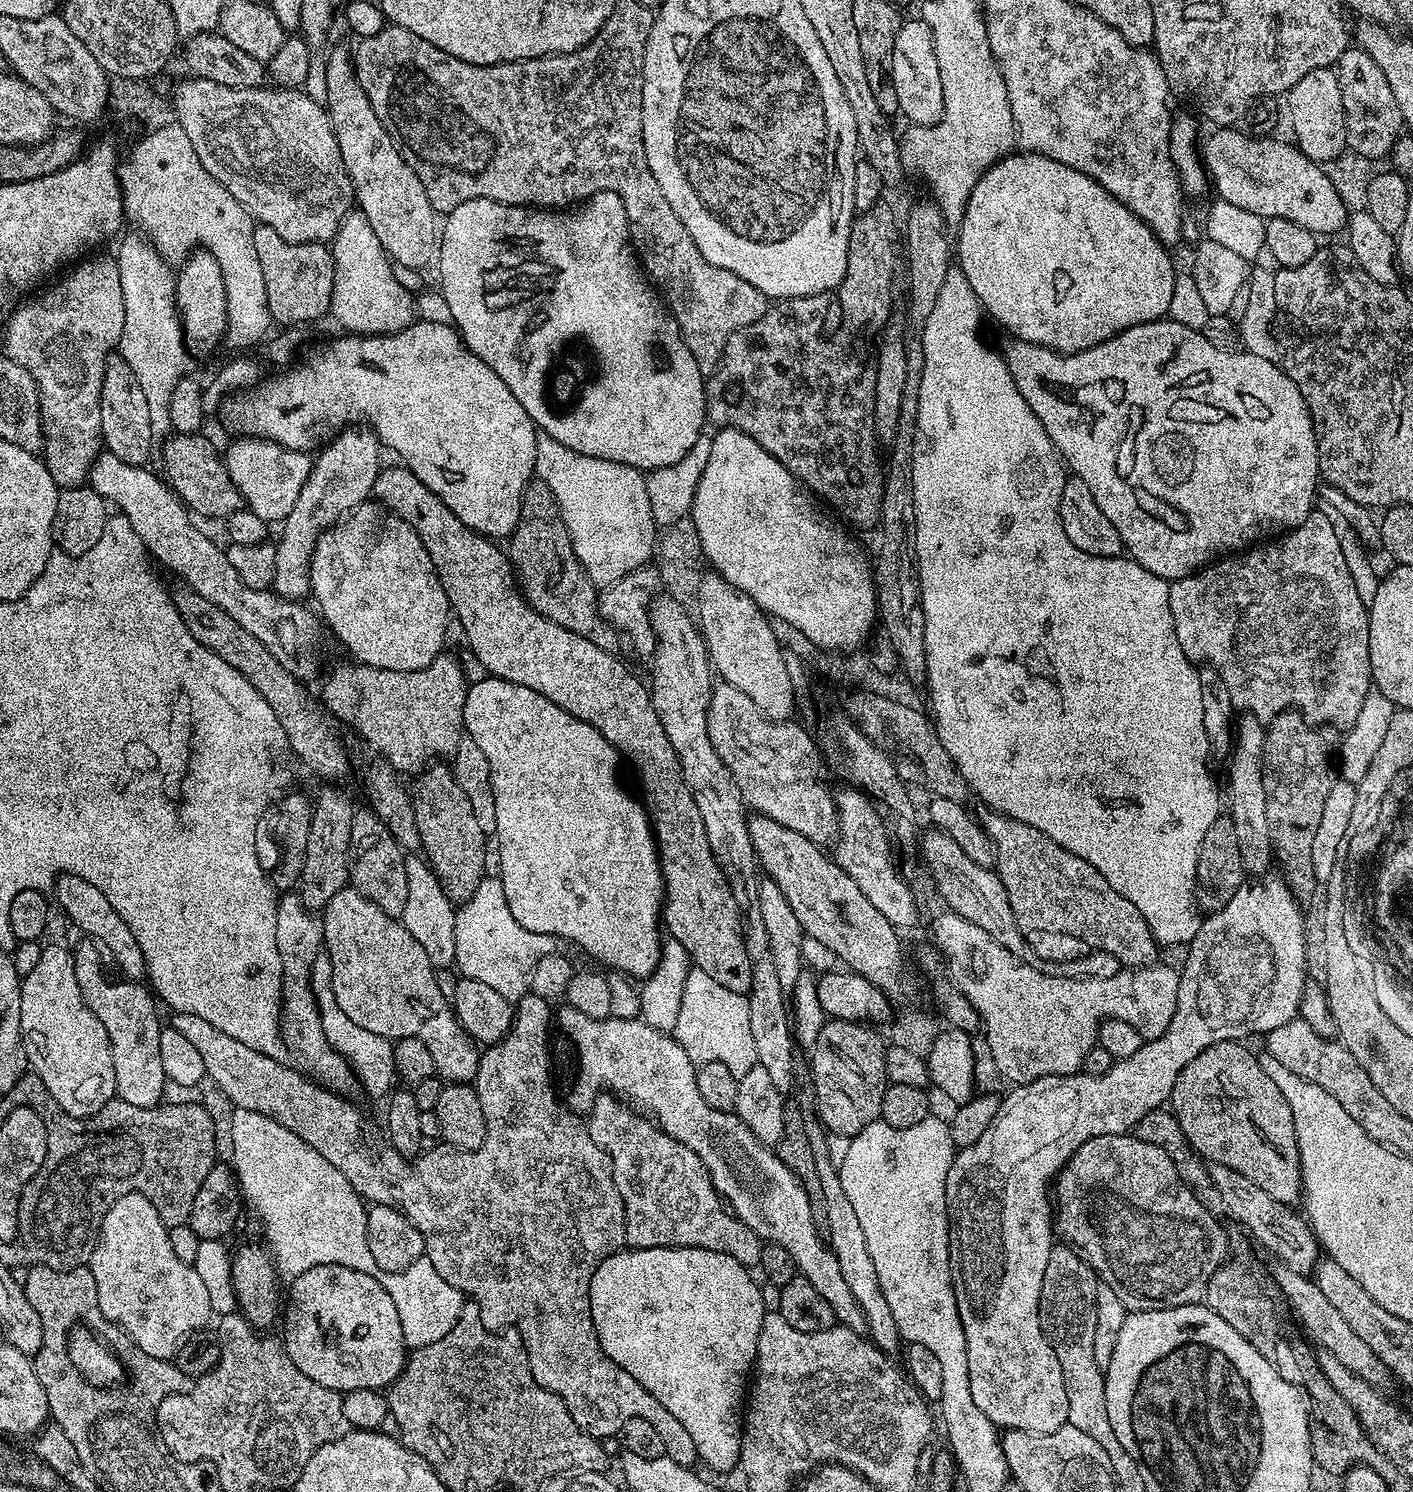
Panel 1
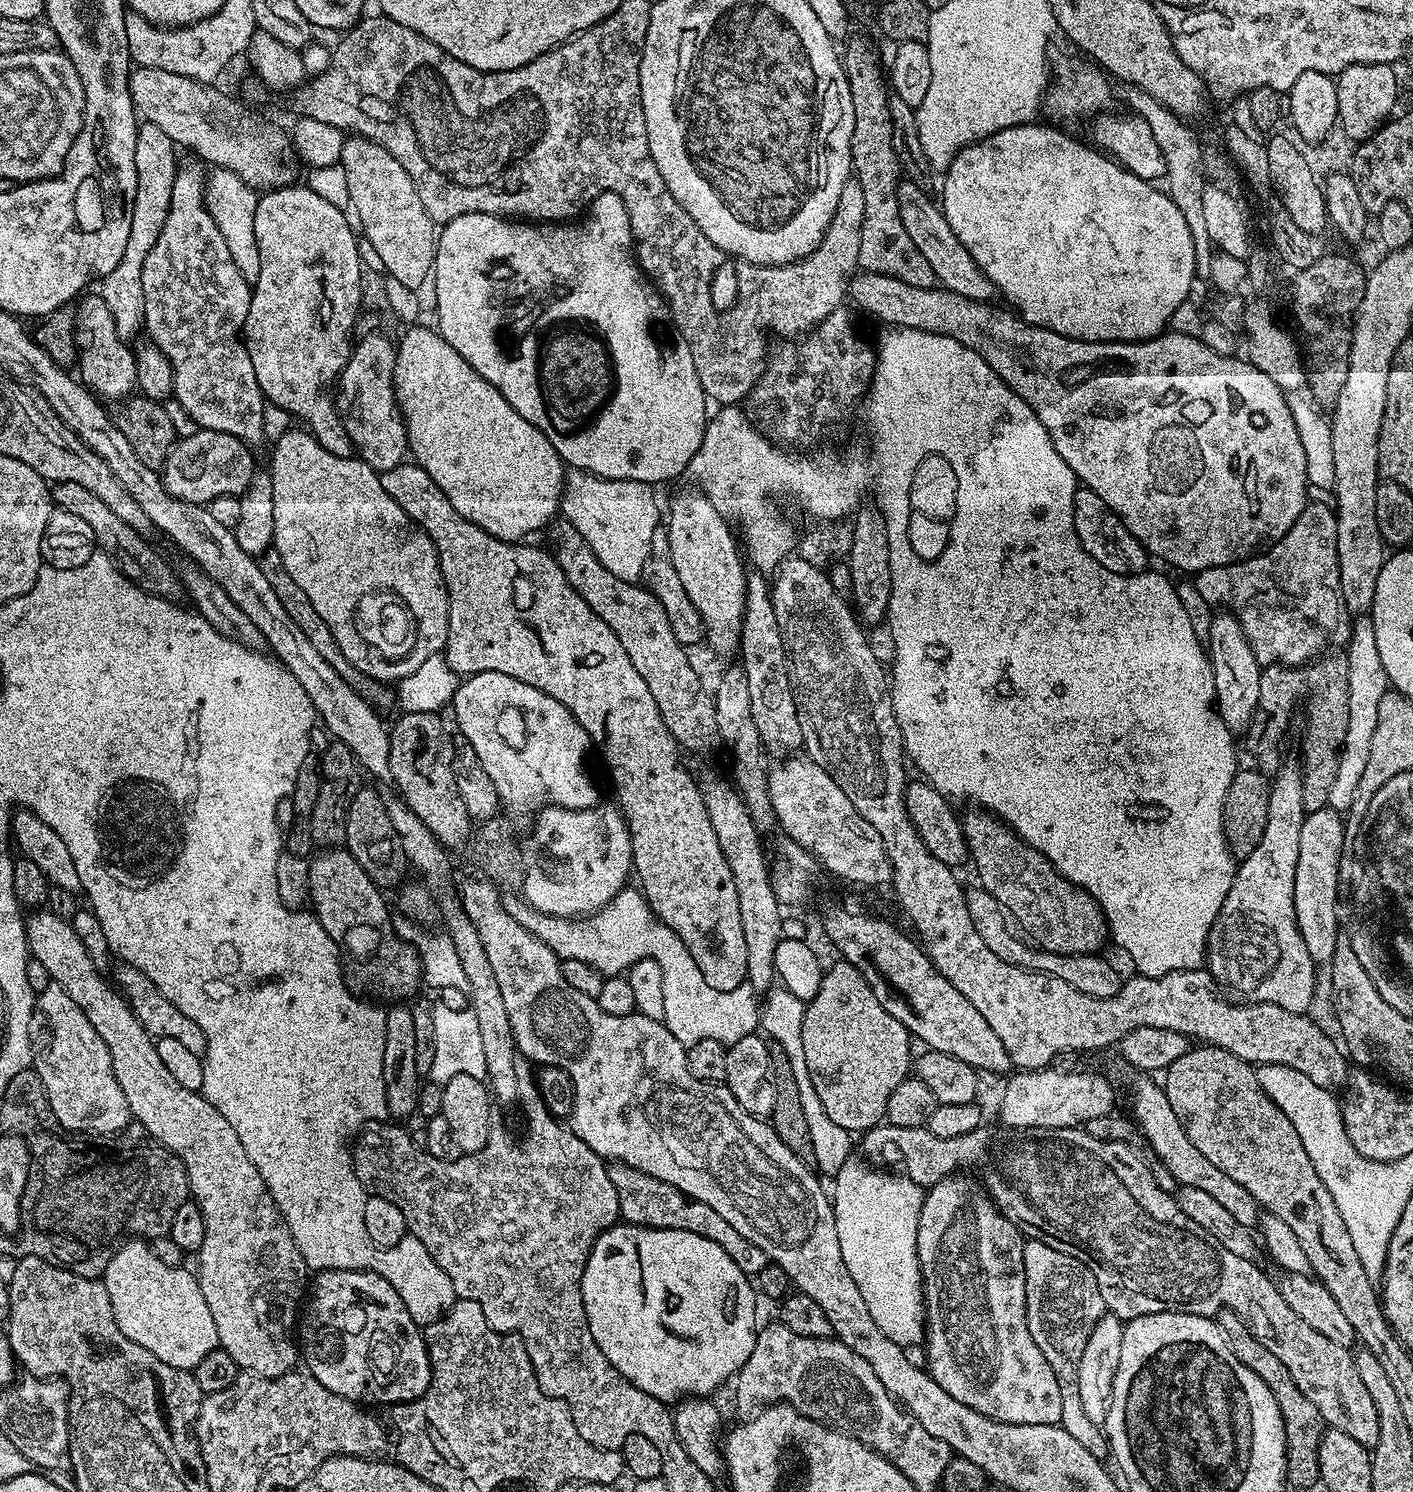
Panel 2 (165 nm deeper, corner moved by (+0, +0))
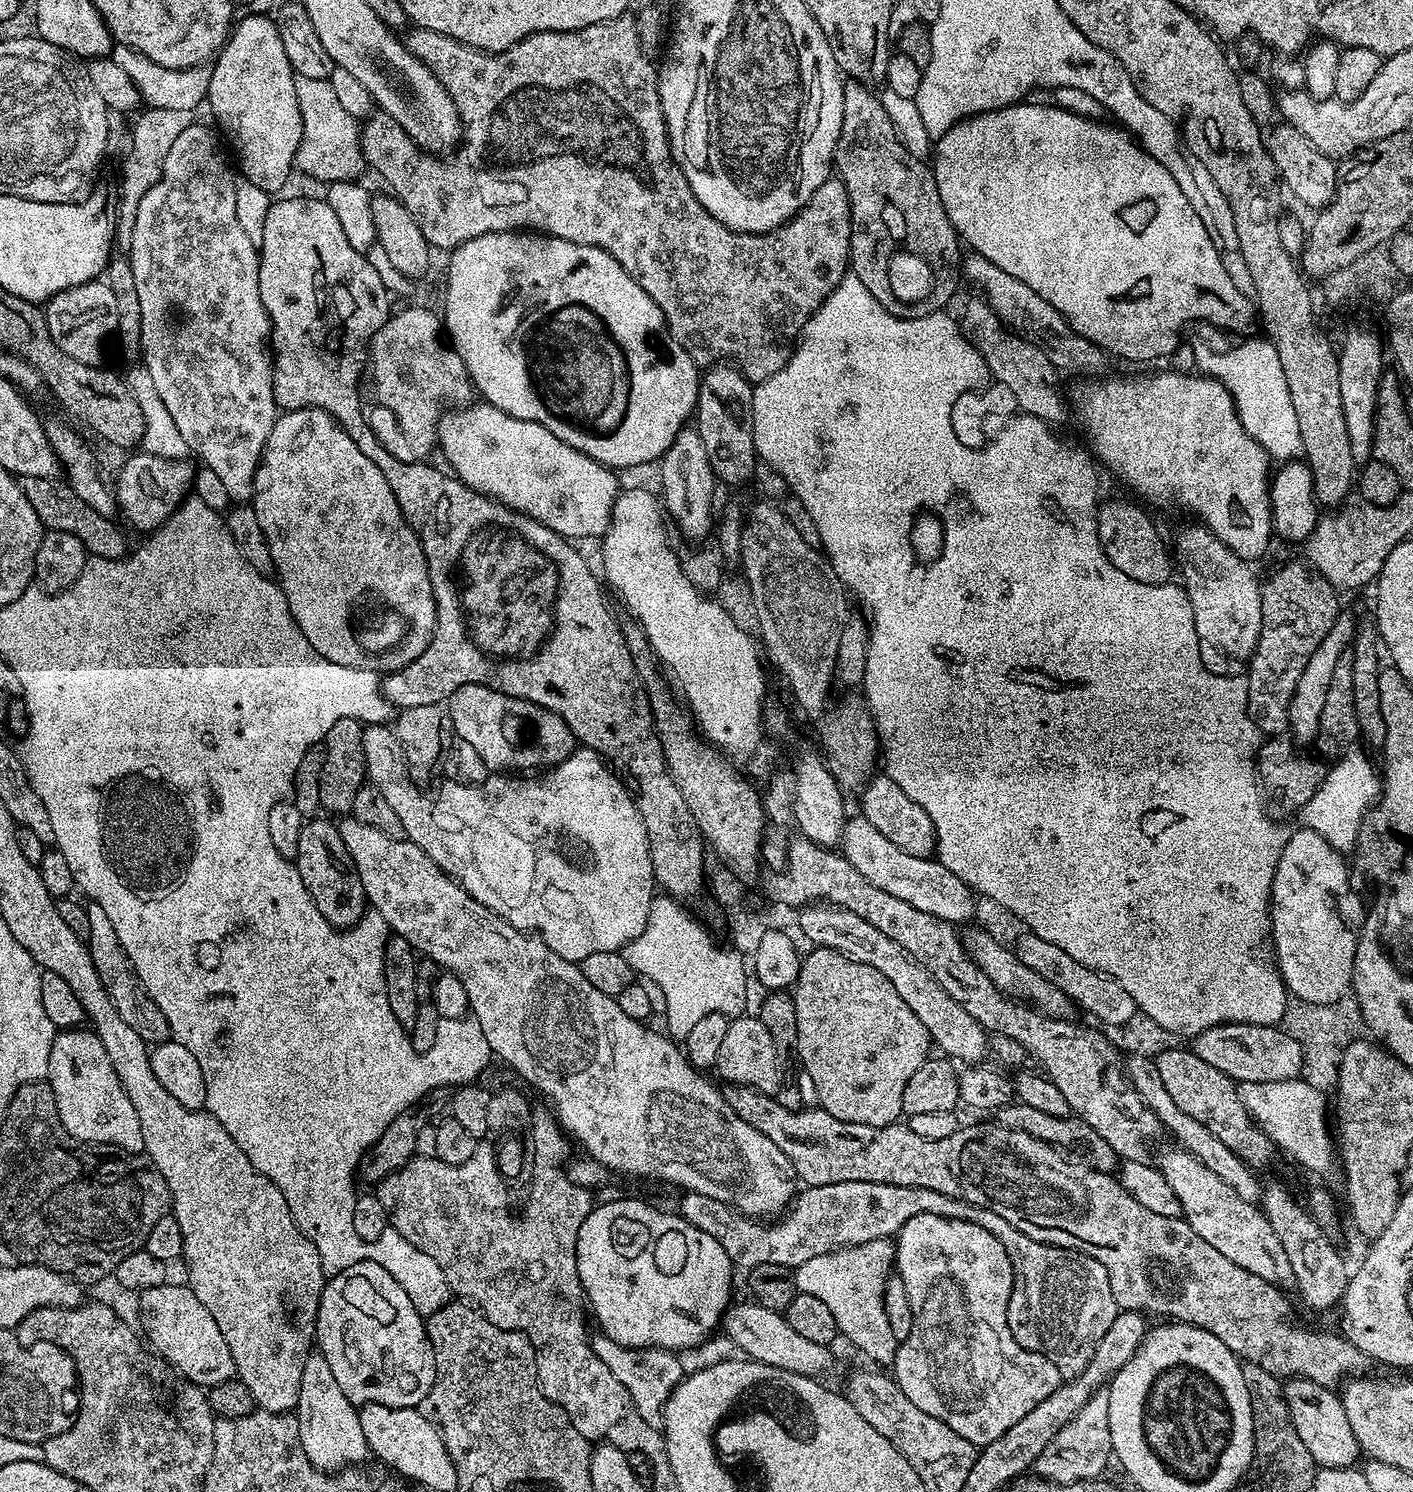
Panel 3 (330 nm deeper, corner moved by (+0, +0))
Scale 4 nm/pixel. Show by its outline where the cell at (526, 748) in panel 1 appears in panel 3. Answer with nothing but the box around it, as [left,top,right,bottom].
[446,684,578,774]

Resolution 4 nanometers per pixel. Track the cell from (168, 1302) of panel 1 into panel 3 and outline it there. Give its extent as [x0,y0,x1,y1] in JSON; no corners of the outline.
[139,1282,236,1390]

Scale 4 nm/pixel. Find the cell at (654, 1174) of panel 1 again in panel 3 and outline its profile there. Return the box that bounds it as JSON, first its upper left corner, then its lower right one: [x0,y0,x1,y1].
[679,1182,1118,1378]

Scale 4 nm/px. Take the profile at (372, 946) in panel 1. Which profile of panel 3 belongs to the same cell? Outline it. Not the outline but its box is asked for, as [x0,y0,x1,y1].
[294,819,366,928]

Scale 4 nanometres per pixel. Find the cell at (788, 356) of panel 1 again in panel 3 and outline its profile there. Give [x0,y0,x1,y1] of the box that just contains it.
[834,78,962,316]

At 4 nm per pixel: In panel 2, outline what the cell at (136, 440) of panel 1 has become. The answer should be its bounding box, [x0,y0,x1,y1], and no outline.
[74,294,137,402]

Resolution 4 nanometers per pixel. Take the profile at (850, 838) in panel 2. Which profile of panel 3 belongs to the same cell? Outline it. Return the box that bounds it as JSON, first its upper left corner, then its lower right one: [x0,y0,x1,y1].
[842,816,975,926]

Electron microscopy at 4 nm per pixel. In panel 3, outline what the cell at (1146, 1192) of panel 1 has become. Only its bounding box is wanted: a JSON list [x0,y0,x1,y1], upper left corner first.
[723,1084,1369,1386]

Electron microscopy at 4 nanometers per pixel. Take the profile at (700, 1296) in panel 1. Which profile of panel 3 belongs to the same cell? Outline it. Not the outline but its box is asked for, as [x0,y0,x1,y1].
[576,1200,734,1350]

